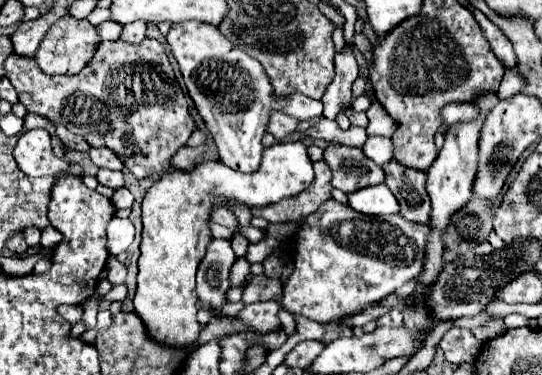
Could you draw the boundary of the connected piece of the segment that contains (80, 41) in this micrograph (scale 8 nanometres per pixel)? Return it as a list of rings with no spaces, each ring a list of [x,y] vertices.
[[[64,16],[50,26],[48,34],[40,44],[40,50],[36,52],[36,60],[38,66],[44,70],[44,74],[48,76],[56,76],[56,74],[72,76],[78,74],[92,60],[94,52],[98,50],[98,44],[100,44],[100,36],[96,26],[92,26],[88,20],[76,20],[72,16]]]

